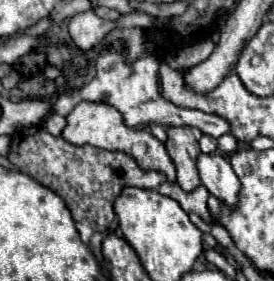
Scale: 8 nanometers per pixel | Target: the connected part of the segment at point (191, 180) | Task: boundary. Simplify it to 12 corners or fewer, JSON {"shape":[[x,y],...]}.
{"shape":[[168,128],[166,150],[176,184],[192,192],[202,184],[196,168],[202,132]]}

